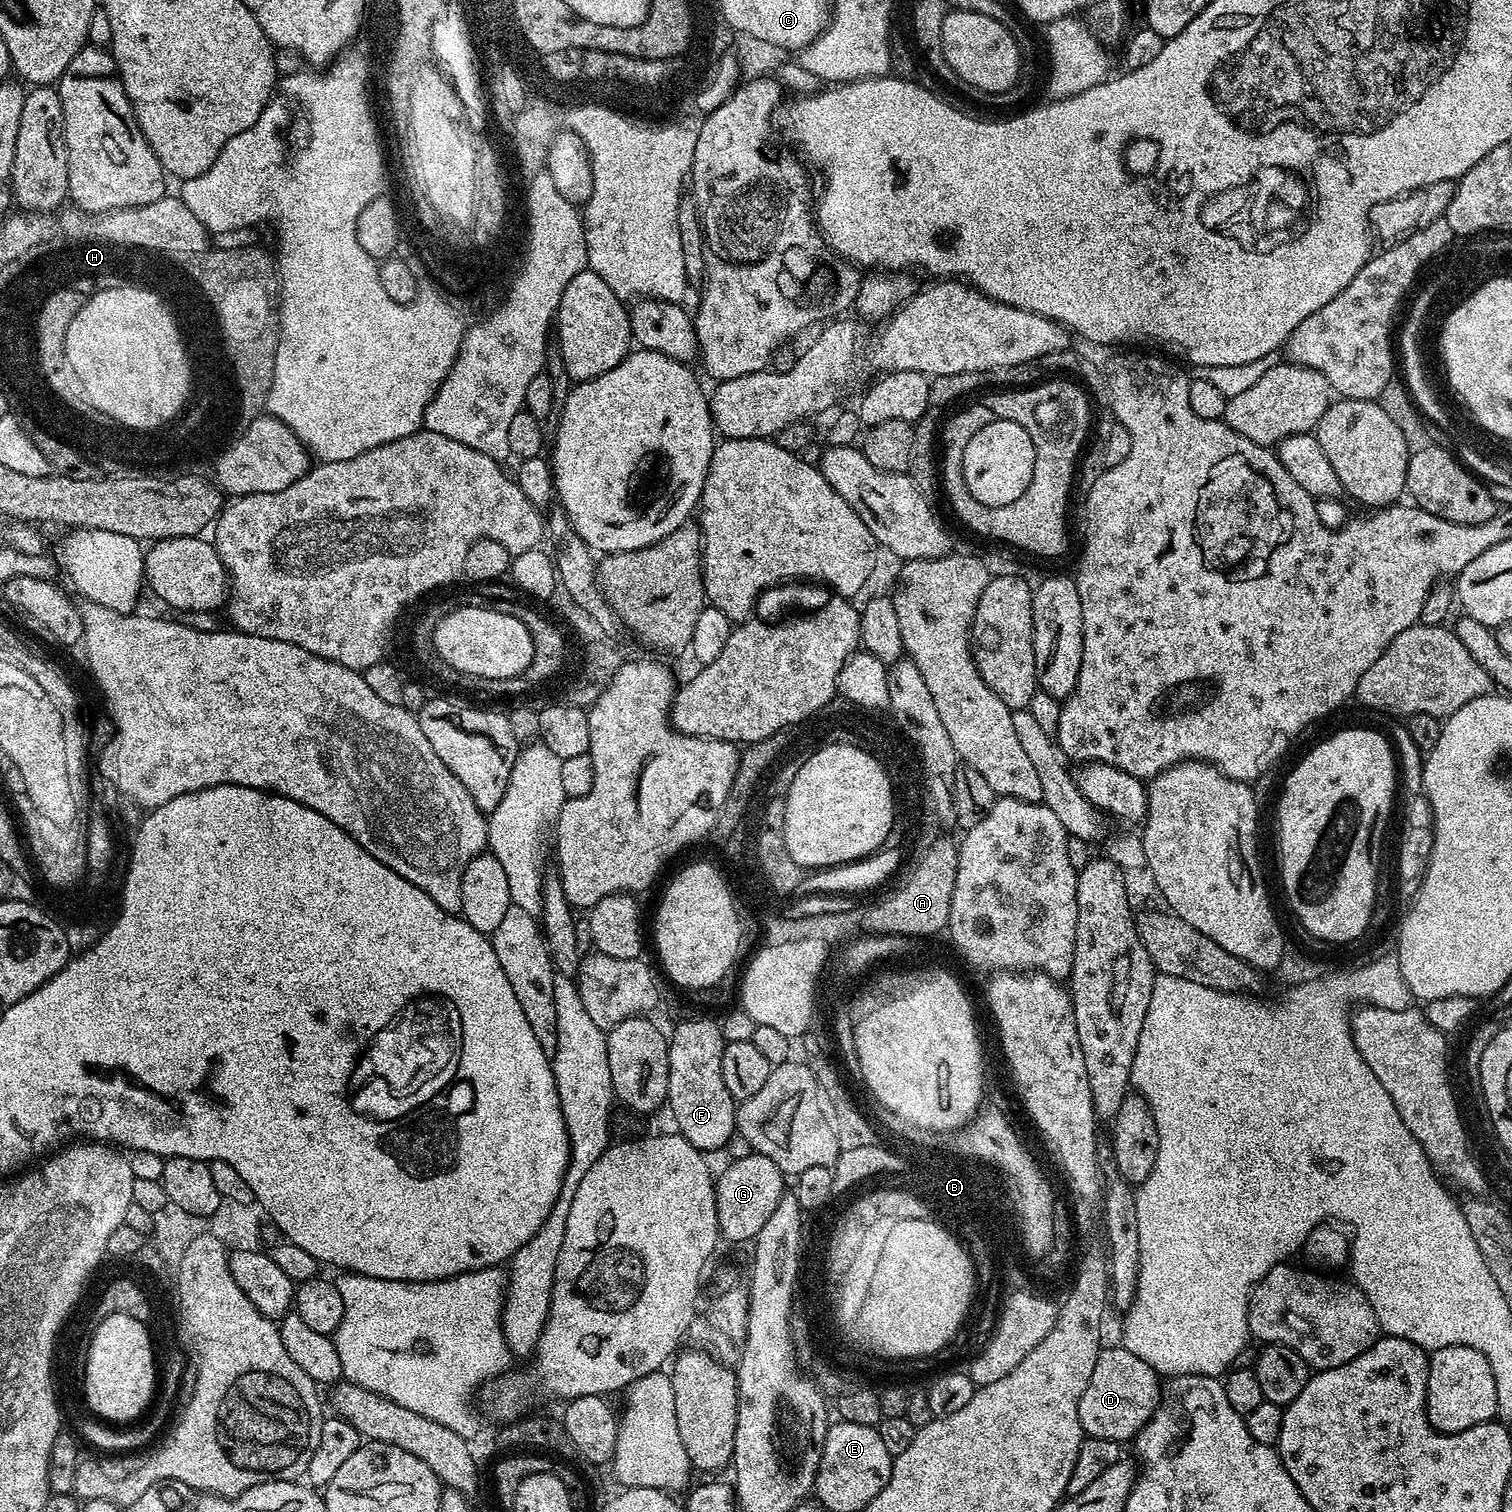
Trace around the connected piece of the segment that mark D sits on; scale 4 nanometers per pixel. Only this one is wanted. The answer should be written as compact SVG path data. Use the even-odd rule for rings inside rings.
M1123 1346L1116 1348L1101 1347L1098 1362L1094 1362L1094 1374L1090 1374L1090 1382L1086 1382L1086 1390L1082 1390L1082 1398L1078 1402L1078 1422L1082 1426L1085 1437L1110 1438L1121 1442L1135 1441L1146 1426L1146 1422L1156 1412L1162 1395L1161 1377L1138 1354L1130 1354Z

